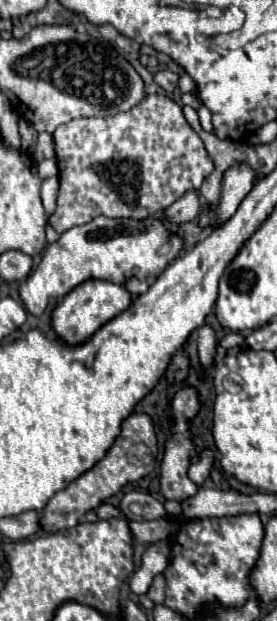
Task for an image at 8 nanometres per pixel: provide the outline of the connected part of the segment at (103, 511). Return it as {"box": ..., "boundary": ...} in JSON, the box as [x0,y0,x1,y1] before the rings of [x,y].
{"box":[96,504,124,520],"boundary":[[[100,504],[98,508],[96,508],[96,514],[98,514],[98,518],[100,520],[108,520],[108,518],[114,518],[114,516],[124,516],[116,506],[112,506],[112,504]]]}

